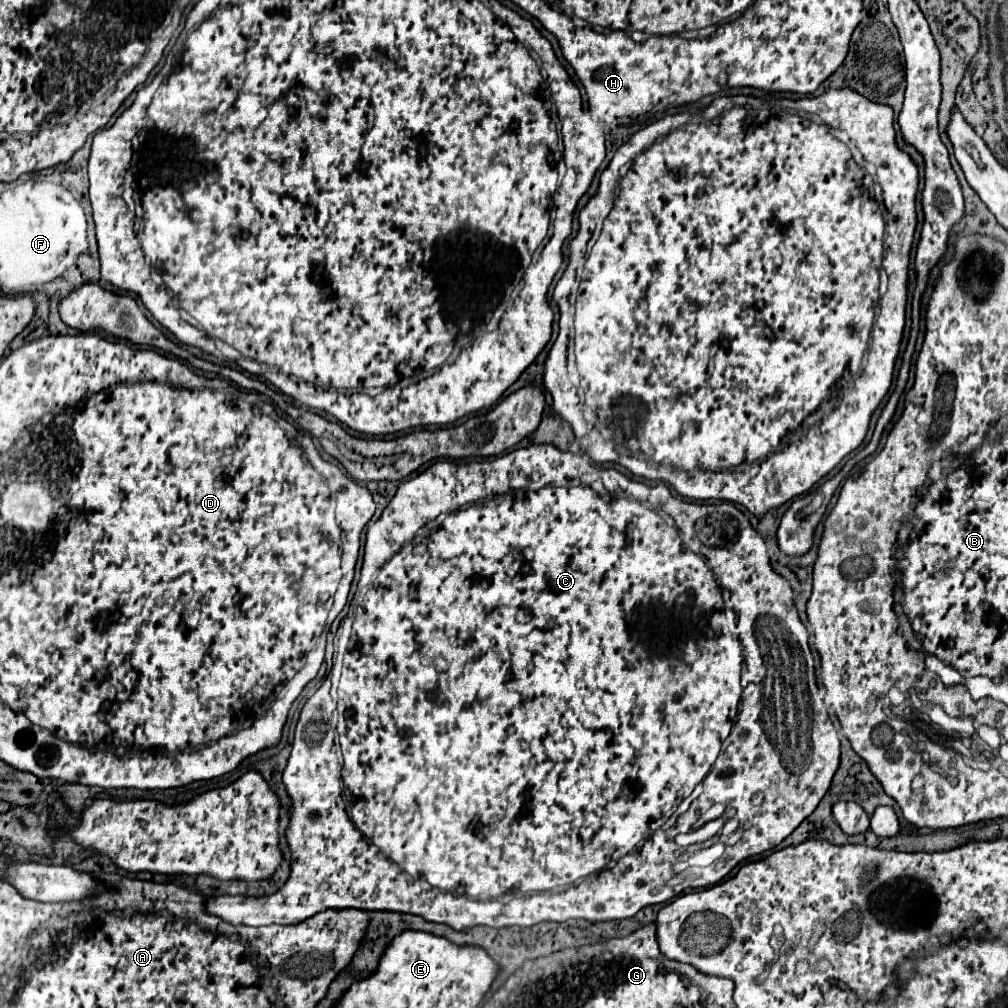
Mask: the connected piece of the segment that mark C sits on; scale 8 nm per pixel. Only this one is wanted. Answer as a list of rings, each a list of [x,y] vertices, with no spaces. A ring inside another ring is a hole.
[[[529,445],[529,447],[521,447],[521,449],[515,449],[515,451],[511,451],[511,453],[507,453],[507,455],[501,455],[501,457],[493,457],[493,461],[459,461],[459,463],[455,463],[455,461],[437,461],[437,463],[433,463],[433,465],[431,465],[431,467],[427,467],[427,469],[425,469],[425,471],[423,471],[423,473],[419,473],[419,475],[417,475],[417,477],[413,477],[413,479],[409,479],[409,481],[405,481],[405,483],[401,483],[401,485],[399,485],[399,489],[397,489],[397,493],[395,493],[395,497],[393,497],[393,499],[391,499],[391,503],[389,503],[389,505],[387,505],[387,507],[385,507],[385,511],[383,511],[383,515],[381,515],[381,517],[379,517],[379,519],[377,519],[377,521],[375,521],[375,523],[373,523],[373,525],[371,525],[371,527],[369,527],[369,531],[367,531],[367,541],[365,541],[365,555],[363,555],[363,569],[361,569],[361,578],[360,578],[360,581],[359,581],[359,583],[371,583],[371,585],[369,585],[369,589],[367,589],[367,593],[365,593],[365,597],[363,597],[363,605],[359,605],[359,609],[357,609],[357,611],[355,611],[355,621],[353,621],[353,631],[351,631],[351,641],[349,641],[349,647],[347,647],[347,657],[345,657],[345,659],[343,659],[343,675],[341,675],[341,681],[339,681],[339,689],[337,689],[337,693],[339,693],[339,725],[337,725],[337,731],[339,731],[339,737],[341,737],[341,747],[339,747],[339,741],[337,741],[337,733],[335,733],[335,723],[337,723],[337,721],[335,721],[335,719],[337,719],[337,705],[335,705],[335,701],[333,701],[333,699],[331,699],[331,694],[330,694],[330,689],[331,689],[331,681],[330,681],[330,679],[328,679],[328,678],[327,678],[327,679],[325,679],[325,680],[324,680],[324,681],[323,681],[323,683],[322,683],[322,685],[321,685],[321,687],[320,687],[320,688],[319,688],[319,689],[318,689],[318,690],[317,690],[317,693],[315,693],[315,695],[313,695],[313,697],[309,697],[309,701],[307,701],[307,703],[305,703],[305,707],[303,707],[303,711],[301,711],[301,717],[299,717],[299,721],[297,721],[297,727],[295,727],[295,743],[293,743],[293,751],[291,751],[291,757],[289,757],[289,763],[287,763],[287,767],[285,767],[285,771],[283,771],[283,783],[285,783],[285,789],[287,789],[287,795],[289,795],[289,813],[291,813],[291,815],[289,815],[289,825],[287,825],[287,829],[285,829],[285,839],[287,839],[287,845],[289,845],[289,849],[291,849],[291,873],[289,873],[289,879],[287,879],[287,881],[285,881],[285,885],[283,885],[283,887],[281,887],[281,889],[279,889],[279,891],[275,891],[275,893],[273,893],[273,895],[263,895],[263,897],[245,897],[245,895],[221,895],[221,897],[209,897],[209,899],[207,899],[207,903],[205,903],[205,907],[207,907],[207,911],[209,911],[209,913],[211,913],[211,915],[217,915],[217,917],[221,917],[221,919],[223,919],[223,921],[227,921],[227,923],[231,923],[231,925],[251,925],[251,927],[259,927],[259,925],[273,925],[273,923],[277,923],[277,925],[295,925],[295,923],[299,923],[299,921],[305,921],[305,919],[307,919],[307,917],[313,917],[313,915],[315,915],[315,913],[321,913],[321,911],[325,911],[325,909],[361,909],[361,911],[397,911],[397,913],[411,913],[411,915],[421,915],[421,917],[423,917],[423,919],[425,919],[425,921],[431,921],[431,923],[445,923],[445,925],[451,925],[451,927],[453,927],[453,929],[455,929],[455,931],[463,931],[463,929],[469,929],[469,927],[475,927],[475,925],[487,925],[487,927],[515,927],[515,925],[519,925],[519,927],[531,927],[531,925],[537,925],[537,923],[541,923],[541,919],[559,919],[559,923],[563,923],[563,921],[567,921],[567,919],[587,919],[587,921],[611,921],[611,919],[629,919],[629,917],[633,917],[633,915],[635,915],[635,913],[637,913],[637,911],[641,911],[641,909],[643,909],[643,907],[647,907],[647,905],[655,905],[655,903],[665,903],[665,901],[669,901],[669,899],[671,899],[671,897],[675,897],[675,873],[673,873],[673,861],[677,861],[677,859],[679,859],[679,857],[677,857],[677,851],[679,851],[679,847],[677,847],[677,843],[675,843],[675,835],[679,835],[679,833],[687,833],[687,831],[689,831],[689,829],[691,829],[691,825],[693,825],[693,823],[695,823],[695,821],[697,821],[697,817],[699,817],[699,815],[701,815],[701,813],[705,813],[705,811],[707,811],[707,809],[709,809],[709,807],[711,807],[711,805],[713,805],[713,803],[719,803],[719,801],[721,801],[721,803],[727,803],[727,811],[725,811],[725,817],[735,817],[735,819],[737,819],[737,821],[753,821],[753,827],[751,827],[751,829],[749,829],[749,831],[745,831],[745,833],[743,833],[743,837],[741,837],[741,841],[739,841],[739,843],[737,843],[737,845],[735,845],[735,847],[729,847],[729,849],[727,849],[727,851],[725,851],[725,855],[723,855],[723,859],[719,859],[719,861],[715,861],[715,863],[713,863],[713,865],[709,865],[709,867],[705,867],[705,869],[687,869],[687,871],[685,871],[685,885],[683,885],[683,887],[681,887],[681,889],[689,889],[689,887],[691,887],[691,889],[701,889],[701,887],[711,887],[711,885],[715,885],[715,883],[719,883],[719,881],[721,881],[721,879],[723,879],[723,877],[727,877],[727,875],[729,875],[729,873],[731,873],[731,871],[733,871],[733,869],[735,869],[735,867],[737,867],[737,865],[739,865],[739,863],[741,863],[741,861],[745,861],[745,859],[749,859],[749,857],[751,857],[751,855],[761,855],[761,853],[765,853],[765,851],[769,851],[769,849],[773,849],[773,847],[777,847],[777,845],[779,845],[779,843],[781,843],[781,841],[783,841],[783,839],[785,839],[785,837],[787,837],[787,835],[791,835],[791,833],[793,833],[793,831],[795,831],[795,829],[797,829],[797,827],[799,827],[799,825],[801,825],[801,821],[803,821],[803,819],[807,819],[807,817],[809,817],[809,815],[811,815],[811,813],[813,813],[813,811],[815,811],[815,807],[817,807],[817,805],[819,805],[819,801],[821,801],[821,799],[823,799],[823,795],[825,795],[825,793],[827,793],[827,789],[829,789],[829,785],[831,785],[831,779],[833,779],[833,775],[835,775],[835,771],[837,771],[837,767],[839,767],[839,737],[837,737],[837,731],[835,731],[835,727],[833,727],[833,723],[831,723],[831,719],[829,719],[829,713],[827,713],[827,707],[825,707],[825,703],[823,703],[823,697],[821,697],[821,693],[819,693],[819,689],[817,689],[817,681],[815,681],[815,665],[813,665],[813,655],[811,655],[811,649],[809,649],[809,639],[807,639],[807,629],[805,629],[805,625],[803,625],[803,623],[801,623],[801,619],[799,619],[799,615],[797,615],[797,607],[795,607],[795,599],[793,599],[793,589],[791,589],[791,585],[789,585],[789,581],[787,581],[787,579],[785,579],[785,577],[781,577],[781,575],[779,575],[779,573],[775,573],[775,571],[773,571],[773,567],[771,567],[771,561],[769,561],[769,553],[767,553],[767,549],[765,549],[765,541],[763,541],[763,539],[761,539],[761,537],[759,537],[759,535],[757,535],[757,531],[755,531],[755,529],[753,529],[753,527],[751,527],[751,523],[749,523],[749,519],[747,519],[747,517],[745,517],[745,515],[743,515],[743,513],[741,513],[741,511],[739,511],[739,509],[737,509],[737,507],[735,507],[735,505],[733,505],[733,503],[719,503],[719,505],[697,505],[697,503],[691,503],[691,502],[695,502],[695,501],[699,501],[699,500],[692,500],[692,499],[687,499],[687,497],[681,497],[681,495],[679,495],[679,494],[678,494],[678,493],[677,493],[677,491],[675,491],[675,489],[673,489],[673,487],[671,487],[671,485],[669,485],[669,484],[668,484],[668,483],[665,483],[665,482],[664,482],[664,481],[657,481],[657,479],[645,479],[645,478],[641,478],[641,477],[636,477],[636,476],[634,476],[634,475],[633,475],[633,474],[632,474],[632,473],[631,473],[631,472],[630,472],[630,478],[629,478],[629,477],[628,477],[628,476],[627,476],[627,475],[625,475],[625,474],[624,474],[624,473],[622,473],[622,472],[621,472],[621,471],[619,471],[619,470],[618,470],[618,469],[617,469],[617,468],[616,468],[616,467],[617,467],[617,465],[619,465],[619,464],[617,464],[617,463],[616,463],[616,464],[615,464],[615,463],[614,463],[614,464],[613,464],[613,463],[605,463],[605,464],[603,464],[603,465],[598,465],[598,466],[599,466],[599,467],[600,467],[600,469],[597,469],[597,467],[594,467],[594,463],[591,463],[591,461],[589,461],[589,459],[587,459],[587,457],[585,457],[585,455],[573,455],[573,453],[569,453],[569,451],[561,451],[561,449],[557,449],[557,447],[555,447],[555,445]],[[741,675],[743,675],[743,677],[745,677],[745,683],[747,683],[747,685],[745,685],[745,687],[743,687],[743,685],[741,685]],[[767,677],[775,677],[775,693],[773,693],[773,703],[775,703],[775,745],[777,745],[777,751],[779,751],[779,755],[781,755],[781,757],[779,757],[779,755],[777,755],[777,751],[775,751],[775,747],[773,747],[773,745],[771,745],[771,743],[769,743],[769,739],[767,739],[767,735],[765,735],[765,731],[763,731],[763,725],[761,725],[761,711],[763,711],[763,701],[761,701],[761,699],[763,699],[763,689],[765,689],[765,681],[767,681]],[[783,697],[793,697],[793,701],[795,701],[795,703],[799,703],[799,707],[801,707],[801,717],[803,717],[803,719],[807,719],[807,725],[799,725],[799,723],[785,723],[785,721],[783,721]],[[723,723],[725,723],[725,725],[729,725],[729,723],[731,723],[731,731],[729,731],[729,735],[727,735],[727,737],[725,737],[725,739],[721,739],[721,725],[723,725]],[[805,729],[807,729],[807,743],[805,743],[805,741],[803,741],[803,747],[801,747],[801,733],[803,733],[803,731],[805,731]],[[783,731],[787,731],[787,737],[791,737],[791,739],[793,739],[793,737],[795,737],[795,733],[797,733],[797,737],[799,737],[799,745],[795,745],[795,747],[791,747],[791,745],[787,745],[787,751],[785,751],[785,749],[783,749],[783,741],[785,741],[785,735],[783,735]],[[705,775],[707,775],[707,777],[709,777],[709,779],[707,779],[707,785],[705,785],[705,791],[703,791],[703,795],[701,795],[701,797],[699,797],[699,801],[697,801],[697,803],[693,803],[693,805],[691,805],[691,803],[692,803],[692,802],[693,802],[693,800],[694,800],[694,799],[696,799],[696,798],[697,798],[697,797],[698,797],[698,796],[699,796],[699,792],[692,792],[692,793],[691,793],[691,791],[693,791],[693,789],[695,789],[695,787],[697,787],[697,785],[699,785],[699,783],[701,783],[701,781],[703,781],[703,777],[705,777]],[[341,777],[343,777],[343,783],[345,783],[345,791],[343,791],[343,793],[345,793],[345,799],[347,799],[347,801],[349,801],[349,805],[351,805],[351,817],[349,817],[349,815],[347,815],[347,809],[345,809],[345,801],[343,801],[343,795],[341,795]],[[671,815],[672,815],[672,816],[673,816],[673,817],[672,817],[672,818],[671,818],[671,819],[672,819],[672,820],[675,820],[675,818],[677,818],[677,817],[678,817],[678,816],[679,816],[679,819],[677,819],[677,825],[675,825],[675,827],[673,827],[673,826],[672,826],[672,825],[674,825],[674,824],[668,824],[668,819],[669,819],[669,817],[671,817]],[[573,881],[577,881],[577,883],[575,883],[575,885],[573,885],[573,887],[567,887],[567,889],[565,889],[565,891],[561,891],[561,893],[545,893],[545,897],[537,897],[537,896],[539,896],[539,895],[540,895],[540,894],[541,894],[541,893],[543,893],[543,891],[551,891],[551,889],[555,889],[555,887],[563,887],[563,885],[571,885],[571,883],[573,883]]]

